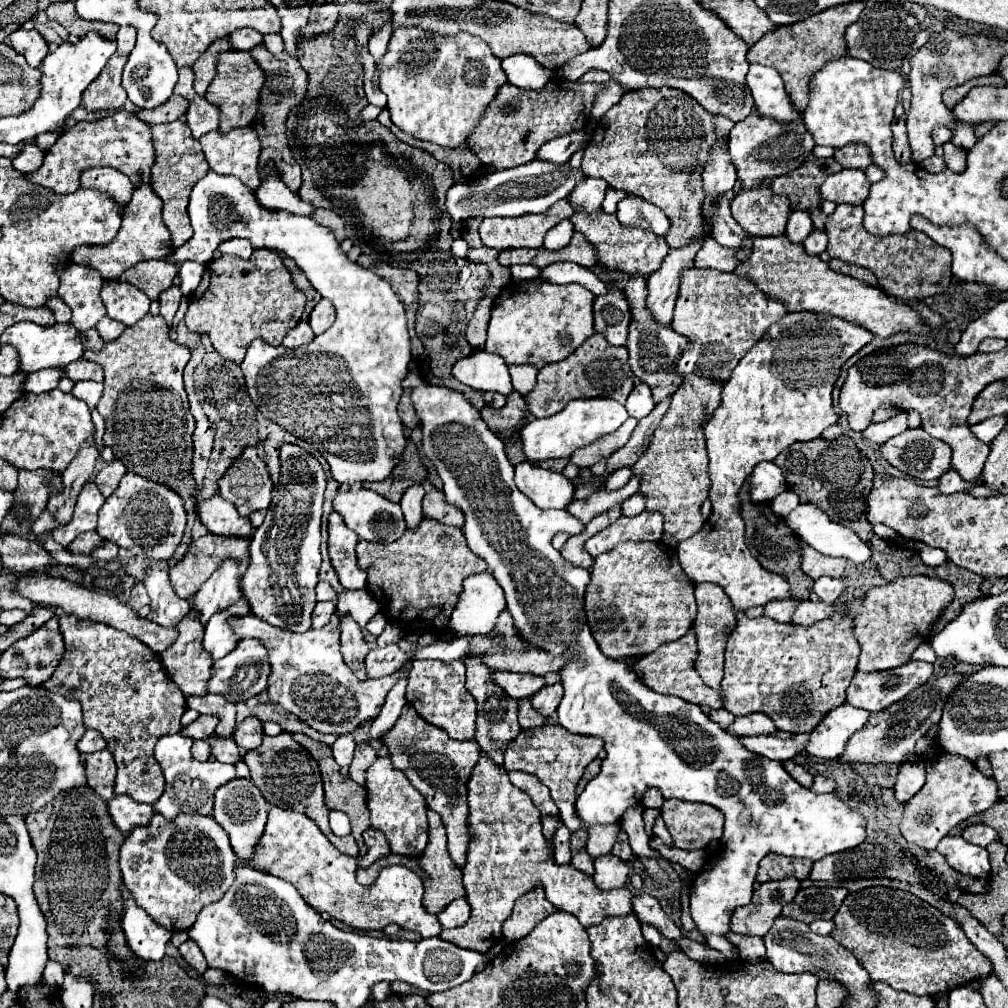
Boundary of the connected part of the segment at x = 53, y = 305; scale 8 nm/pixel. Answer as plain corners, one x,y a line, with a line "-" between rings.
50,298
48,308
54,312
56,322
60,322
60,324
70,324
70,320
72,320
70,308
68,308
68,306
66,306
66,304
64,304
60,298

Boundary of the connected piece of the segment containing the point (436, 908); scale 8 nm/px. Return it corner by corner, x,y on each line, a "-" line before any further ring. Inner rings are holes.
428,810
426,816
428,816
428,826
430,826
428,828
428,846
426,846
424,854
420,856
422,870
426,870
426,874
428,874
428,880
424,880
424,888
426,888
426,892
424,892
424,908
430,914
438,914
452,900
464,898
466,892
464,892
464,886
462,886
462,870
454,864
454,860
450,858
448,848
446,848
446,830
444,830
442,818
434,810

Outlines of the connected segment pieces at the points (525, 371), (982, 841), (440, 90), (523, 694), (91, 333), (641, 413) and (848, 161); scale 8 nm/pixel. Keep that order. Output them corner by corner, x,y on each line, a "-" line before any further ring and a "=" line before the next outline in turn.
510,366
512,386
514,386
514,390
518,390
524,396
534,390
536,374
538,374
538,368
534,368
534,366
=
976,824
976,826
970,826
962,832
962,838
970,844
978,844
978,846
988,846
992,840
998,838
998,834
986,826
986,824
=
396,28
392,32
388,50
378,62
380,68
380,90
388,96
388,112
392,122
406,134
428,140
444,148
470,148
470,134
474,134
480,118
488,104
494,100
498,90
508,82
496,58
486,42
472,34
438,36
418,28
=
494,672
494,682
502,686
502,690
514,700
530,698
546,686
546,680
542,676
516,674
516,672
=
90,328
90,330
86,330
86,332
82,332
80,334
80,338
82,338
82,346
84,346
84,350
102,350
104,348
104,344
106,342
102,342
102,336
98,334
98,330
96,328
=
638,382
628,396
628,402
626,402
628,414
640,420
640,418
648,416
654,406
656,404
654,404
654,398
652,398
652,390
644,382
=
844,146
844,148
838,148
834,158
844,168
860,168
860,170
864,170
866,166
872,164
870,162
870,152
866,150
866,146

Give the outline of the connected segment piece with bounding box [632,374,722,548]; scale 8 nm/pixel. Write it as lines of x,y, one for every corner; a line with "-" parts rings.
690,374
690,378
684,378
684,382
674,392
670,410
656,428
648,450
632,468
642,476
640,494
648,498
646,510
654,510
664,516
664,542
672,548
676,548
682,540
694,536
704,524
700,506
708,498
710,488
706,474
708,456
704,426
720,404
720,392
720,382
706,382
706,378
694,378
694,374

